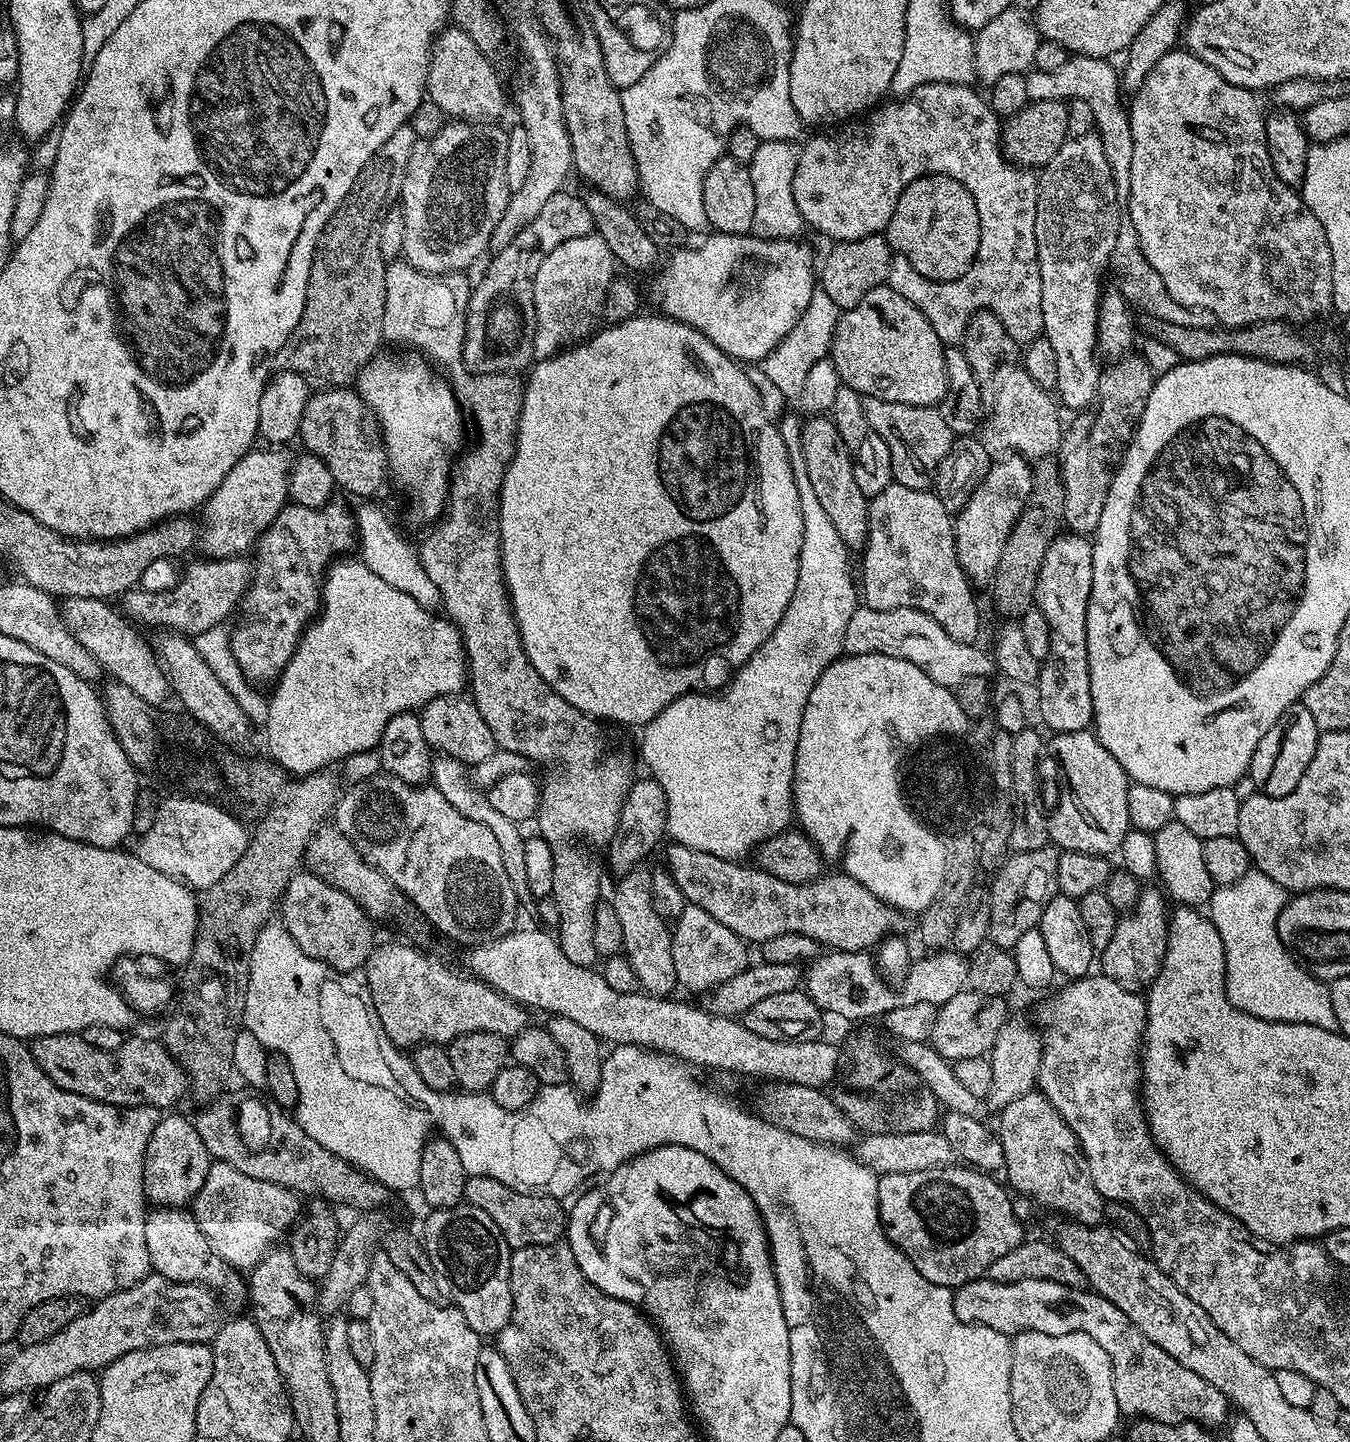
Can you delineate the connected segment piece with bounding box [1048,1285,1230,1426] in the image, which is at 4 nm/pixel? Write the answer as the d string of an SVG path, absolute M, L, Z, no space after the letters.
M1062 1285L1060 1292L1048 1292L1048 1296L1052 1296L1048 1324L1072 1324L1072 1320L1076 1320L1076 1312L1080 1312L1076 1332L1090 1334L1090 1338L1094 1338L1094 1342L1098 1342L1098 1346L1110 1354L1114 1398L1118 1398L1118 1406L1125 1417L1157 1420L1163 1424L1195 1420L1197 1424L1205 1426L1220 1426L1216 1424L1223 1425L1229 1419L1230 1401L1220 1388L1194 1374L1194 1370L1186 1370L1186 1366L1174 1362L1174 1358L1162 1350L1162 1346L1154 1346L1154 1342L1137 1330L1130 1318L1118 1310L1118 1306L1106 1302L1106 1298L1091 1290L1088 1295L1080 1296L1083 1288L1068 1292L1069 1288Z

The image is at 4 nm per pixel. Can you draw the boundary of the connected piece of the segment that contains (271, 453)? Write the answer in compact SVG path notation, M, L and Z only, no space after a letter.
M263 446L264 448L257 447L251 452L247 452L243 458L234 466L234 470L230 470L230 474L226 474L226 478L222 478L222 482L218 486L218 490L214 490L214 494L211 498L206 501L203 505L202 513L204 512L204 524L202 520L202 527L198 532L198 544L202 549L204 547L204 556L208 558L215 558L217 560L224 560L227 556L239 556L241 554L247 553L248 551L259 541L261 534L268 529L269 526L274 522L274 518L278 518L281 508L285 507L289 503L290 497L288 494L288 470L290 467L290 456L287 456L287 451L277 450L272 446Z

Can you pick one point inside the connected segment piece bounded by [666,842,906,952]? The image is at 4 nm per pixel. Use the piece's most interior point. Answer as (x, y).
(837, 911)

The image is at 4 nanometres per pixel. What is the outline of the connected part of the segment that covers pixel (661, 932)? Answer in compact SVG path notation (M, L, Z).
M644 871L627 872L625 876L619 877L615 881L616 893L610 896L610 903L614 906L614 914L618 914L622 922L623 955L628 957L630 966L634 966L634 974L638 974L641 989L650 996L667 997L678 988L674 974L672 929L654 910L652 872Z

